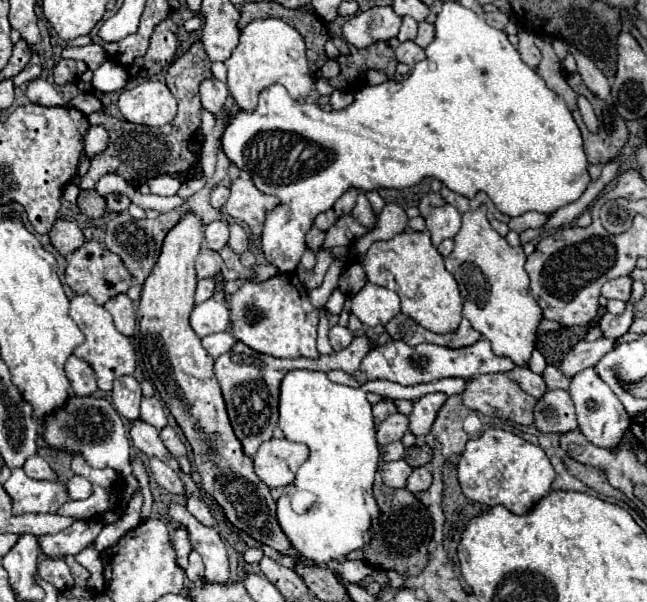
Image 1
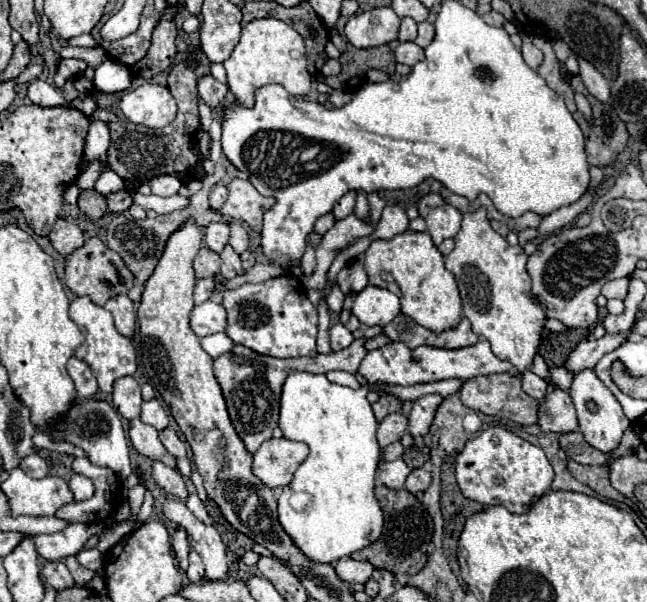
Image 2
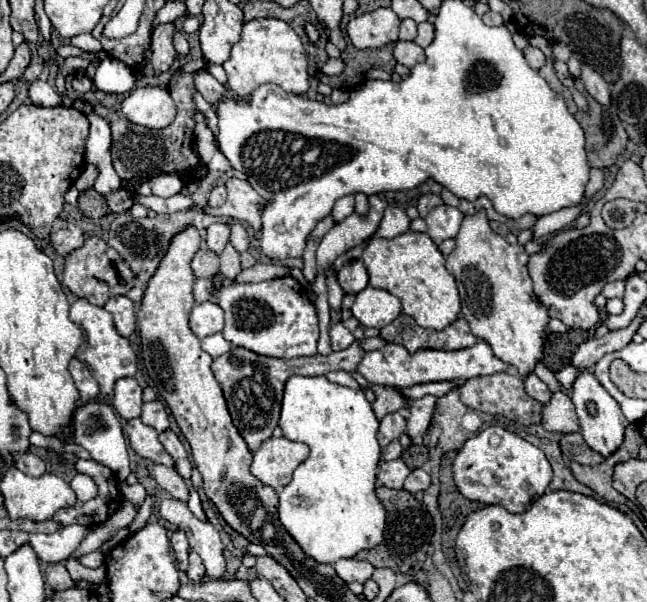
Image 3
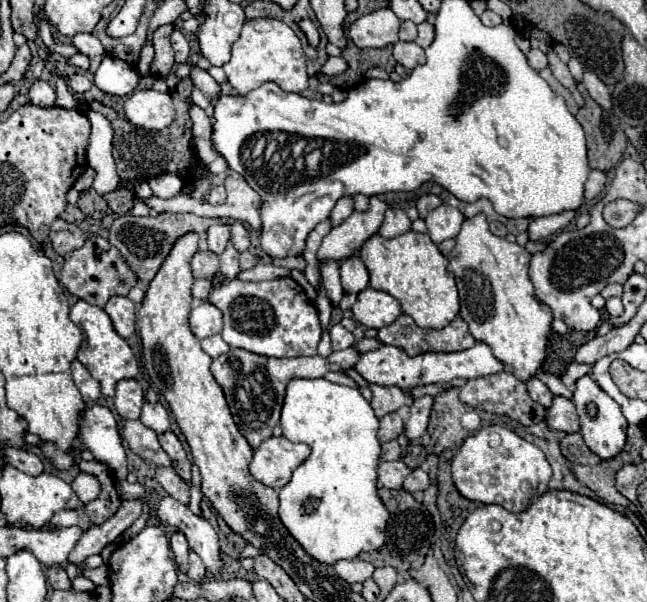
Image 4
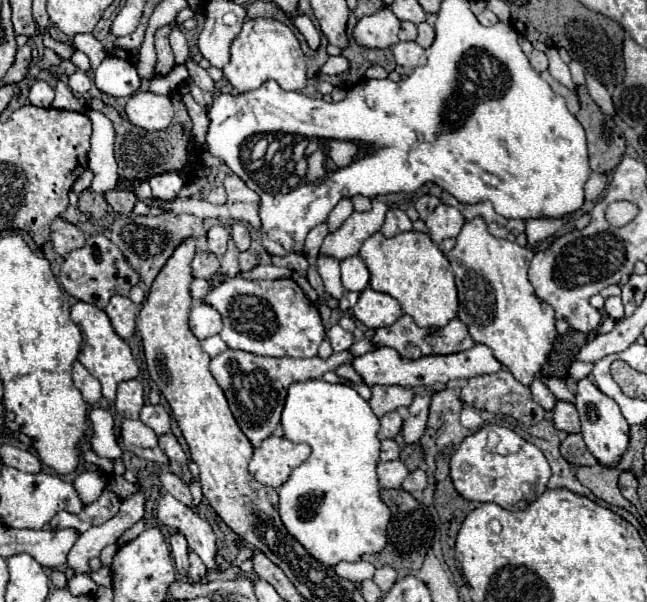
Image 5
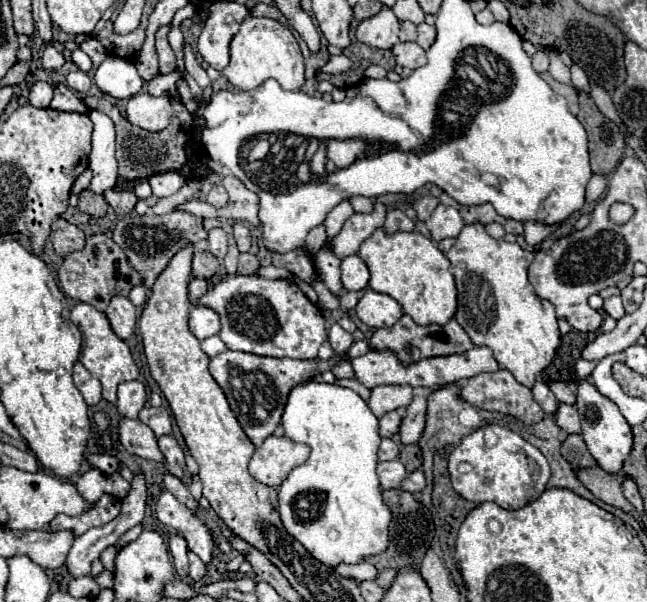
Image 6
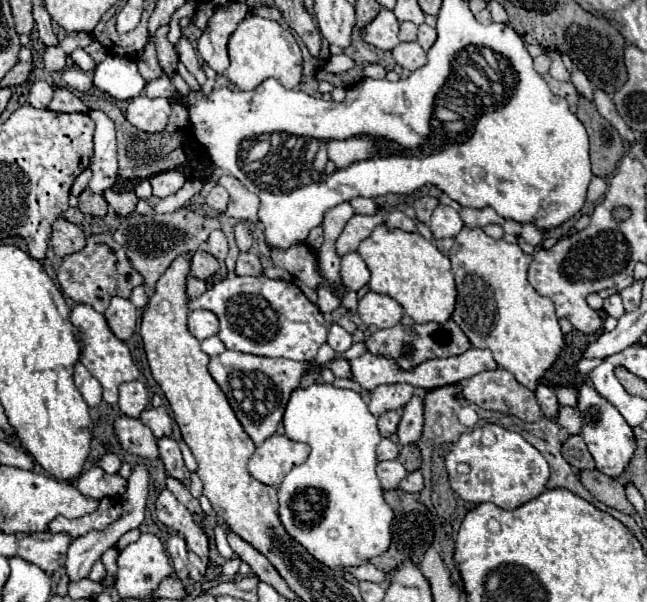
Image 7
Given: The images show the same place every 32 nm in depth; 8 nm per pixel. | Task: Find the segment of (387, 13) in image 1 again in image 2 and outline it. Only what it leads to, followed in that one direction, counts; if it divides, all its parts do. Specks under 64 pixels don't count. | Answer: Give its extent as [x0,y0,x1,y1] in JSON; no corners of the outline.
[344,8,400,48]

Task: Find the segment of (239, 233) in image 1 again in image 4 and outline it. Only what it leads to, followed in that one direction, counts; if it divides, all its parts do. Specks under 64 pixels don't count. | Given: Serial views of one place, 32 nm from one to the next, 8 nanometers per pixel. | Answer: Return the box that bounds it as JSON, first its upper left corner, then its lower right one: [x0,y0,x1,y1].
[230,222,248,252]

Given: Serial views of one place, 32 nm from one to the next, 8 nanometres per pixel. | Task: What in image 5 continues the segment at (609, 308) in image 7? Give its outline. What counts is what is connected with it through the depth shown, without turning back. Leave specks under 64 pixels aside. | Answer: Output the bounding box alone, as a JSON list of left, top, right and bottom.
[604,296,624,320]

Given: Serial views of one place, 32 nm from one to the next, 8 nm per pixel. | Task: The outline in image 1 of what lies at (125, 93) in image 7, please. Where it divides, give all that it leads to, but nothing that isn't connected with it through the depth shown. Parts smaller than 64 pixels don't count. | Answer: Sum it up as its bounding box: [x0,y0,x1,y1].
[92,60,128,92]

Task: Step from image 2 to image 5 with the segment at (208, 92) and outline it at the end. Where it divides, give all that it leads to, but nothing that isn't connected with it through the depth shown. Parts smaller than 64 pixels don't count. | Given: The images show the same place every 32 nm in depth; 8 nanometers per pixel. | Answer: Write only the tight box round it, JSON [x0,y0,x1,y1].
[186,56,216,92]

